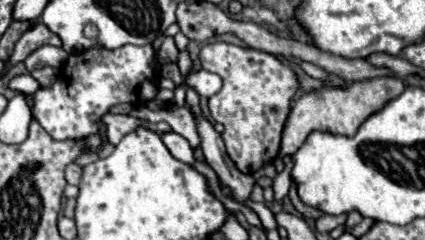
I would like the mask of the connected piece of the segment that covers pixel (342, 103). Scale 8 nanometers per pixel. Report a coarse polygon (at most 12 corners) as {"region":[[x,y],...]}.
{"region":[[398,77],[322,87],[300,97],[278,157],[312,131],[354,137],[406,89]]}

